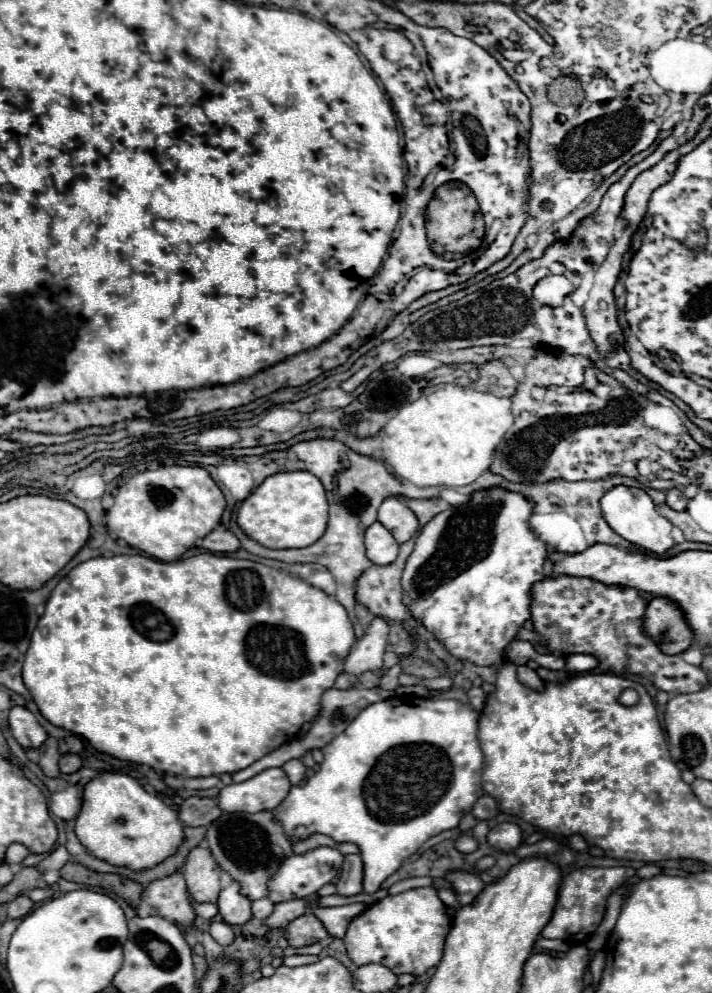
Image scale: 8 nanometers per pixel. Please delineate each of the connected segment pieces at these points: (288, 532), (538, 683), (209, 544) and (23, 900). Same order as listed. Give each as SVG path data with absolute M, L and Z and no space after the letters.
M277 472L243 500L237 514L237 524L249 538L267 548L305 548L319 540L327 528L325 488L311 472Z
M517 666L517 678L529 686L529 688L535 688L535 690L541 690L543 688L543 680L537 676L535 670L531 670L529 666Z
M217 528L217 530L209 532L205 538L201 538L199 544L201 544L201 548L205 548L209 552L221 552L221 554L229 554L239 548L237 536L225 528Z
M17 896L15 900L11 900L9 902L9 918L23 918L23 916L27 916L31 910L33 910L33 900L29 898L29 896Z

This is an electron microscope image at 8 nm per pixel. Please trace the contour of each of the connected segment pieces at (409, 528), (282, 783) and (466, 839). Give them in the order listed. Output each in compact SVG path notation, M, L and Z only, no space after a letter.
M389 496L379 506L379 522L395 536L395 540L407 542L419 528L417 516L399 496Z
M269 768L261 774L239 782L229 784L219 790L219 808L225 812L261 812L273 810L287 796L291 784L287 774L281 768Z
M461 834L457 840L455 840L455 848L463 854L469 854L469 852L475 852L479 846L479 842L473 838L473 836L467 836L467 834Z

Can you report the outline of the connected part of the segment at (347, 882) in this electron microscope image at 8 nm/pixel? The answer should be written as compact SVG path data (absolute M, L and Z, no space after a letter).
M347 854L343 874L337 882L337 894L353 896L363 892L363 860L359 854Z

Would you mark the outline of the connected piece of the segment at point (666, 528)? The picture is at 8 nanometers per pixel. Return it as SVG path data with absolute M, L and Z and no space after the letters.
M621 484L613 486L611 490L603 494L601 510L603 510L603 518L607 520L607 524L631 544L643 550L651 550L655 554L663 554L673 546L673 538L671 538L673 524L655 510L651 496L643 488L629 488Z

